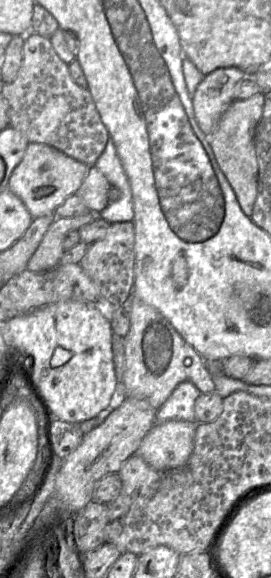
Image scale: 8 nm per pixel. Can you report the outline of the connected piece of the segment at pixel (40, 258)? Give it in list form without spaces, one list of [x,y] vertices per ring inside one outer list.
[[[88,212],[77,217],[56,218],[30,258],[27,269],[31,272],[44,272],[58,266],[65,252],[62,245],[65,234],[70,230],[79,230],[96,217],[97,214]]]

